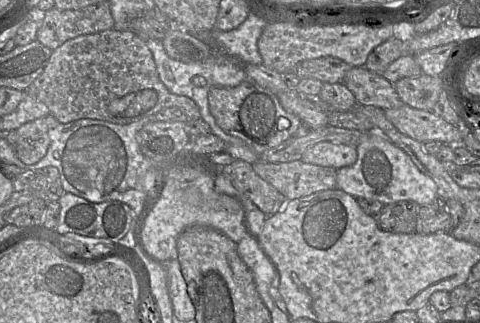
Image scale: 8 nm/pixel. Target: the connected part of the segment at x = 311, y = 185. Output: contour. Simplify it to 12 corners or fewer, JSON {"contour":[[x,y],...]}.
{"contour":[[256,161],[287,200],[336,188],[337,170]]}

